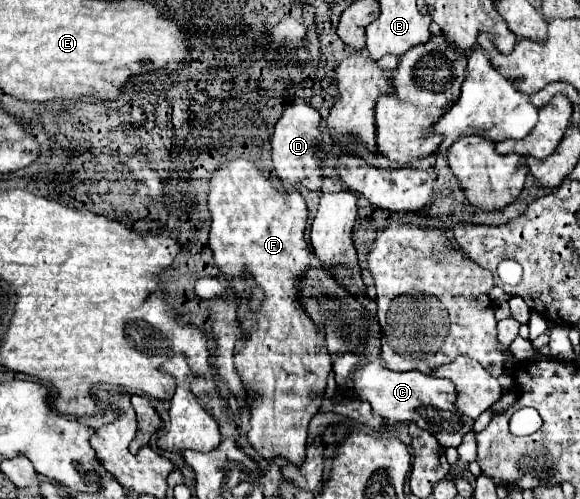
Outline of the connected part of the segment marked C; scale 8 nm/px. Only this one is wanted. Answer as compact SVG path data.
M343 354L333 358L333 372L339 386L347 386L351 382L351 388L345 388L345 394L351 398L359 398L371 404L373 414L383 416L387 422L417 422L417 426L429 430L435 434L441 446L459 446L461 444L461 432L459 430L447 430L435 422L437 412L455 412L455 384L451 380L441 380L431 374L421 374L419 370L411 372L393 372L387 366L383 366L381 356L361 356L361 354Z

